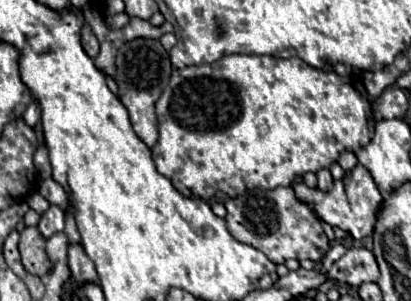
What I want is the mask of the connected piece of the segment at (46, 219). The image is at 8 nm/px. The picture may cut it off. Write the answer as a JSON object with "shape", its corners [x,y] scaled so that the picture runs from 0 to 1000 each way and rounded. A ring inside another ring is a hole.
{"shape":[[[122,681],[122,694],[97,721],[92,761],[112,794],[131,774],[146,774],[156,761],[156,701],[141,681]]]}

